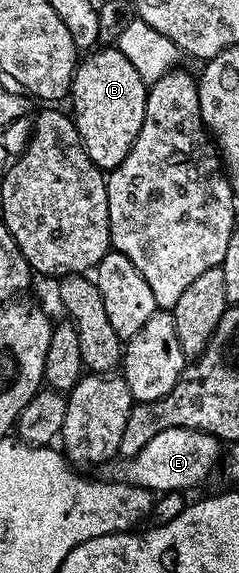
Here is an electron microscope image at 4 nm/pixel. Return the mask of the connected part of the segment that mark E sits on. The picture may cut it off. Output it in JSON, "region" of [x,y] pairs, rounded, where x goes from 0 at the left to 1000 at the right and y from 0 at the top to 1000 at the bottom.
{"region":[[[715,745],[699,752],[665,752],[649,766],[615,771],[615,780],[565,794],[477,803],[435,813],[435,831],[464,839],[519,839],[527,846],[565,846],[582,853],[615,853],[644,864],[678,860],[749,860],[795,857],[841,846],[874,832],[874,824],[933,798],[933,777],[908,764],[828,749]]]}

